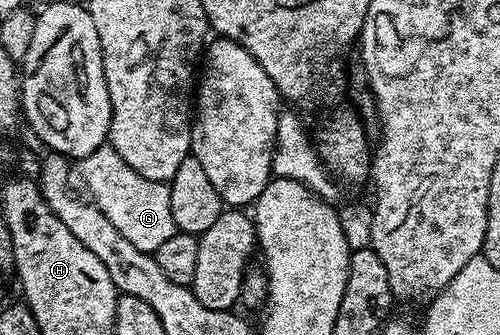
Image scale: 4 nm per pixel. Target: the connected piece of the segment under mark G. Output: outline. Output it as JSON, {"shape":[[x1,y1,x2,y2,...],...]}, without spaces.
{"shape":[[104,144,92,155,81,158,82,181,86,184,89,200,97,205,103,215,132,243,132,247,140,247,140,251,151,255,157,254,160,243,172,239,175,233,174,220,172,219,172,203,170,202,170,186,165,181,144,179,110,144]]}

